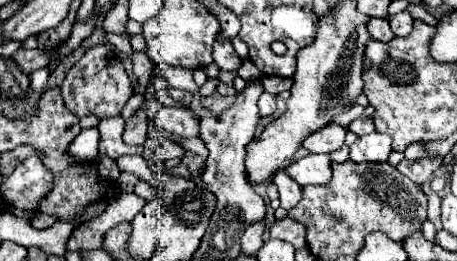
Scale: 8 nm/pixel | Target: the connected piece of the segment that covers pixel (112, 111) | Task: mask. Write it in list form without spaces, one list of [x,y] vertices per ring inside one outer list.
[[[93,46],[85,52],[85,56],[69,70],[63,86],[61,86],[63,100],[67,108],[77,116],[95,114],[99,120],[121,116],[125,102],[133,96],[133,86],[121,60],[107,50],[107,46]]]

